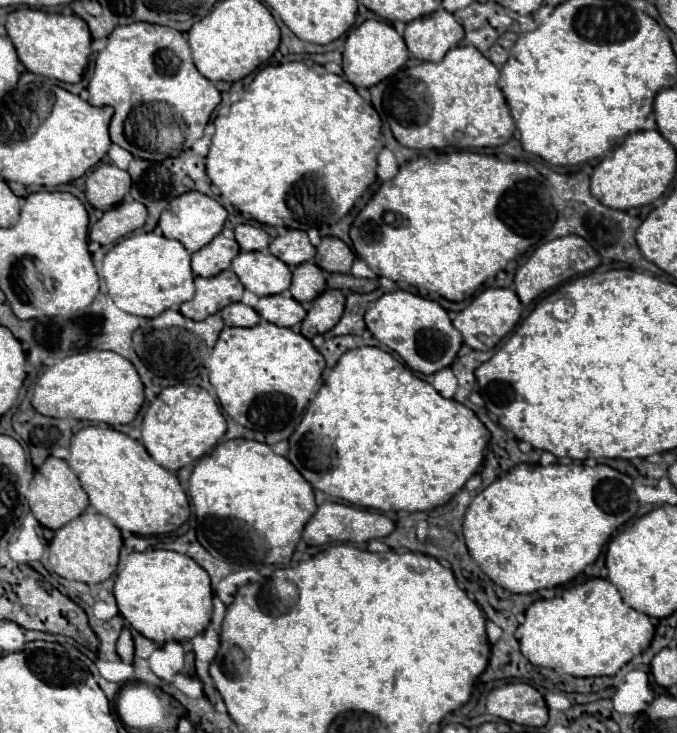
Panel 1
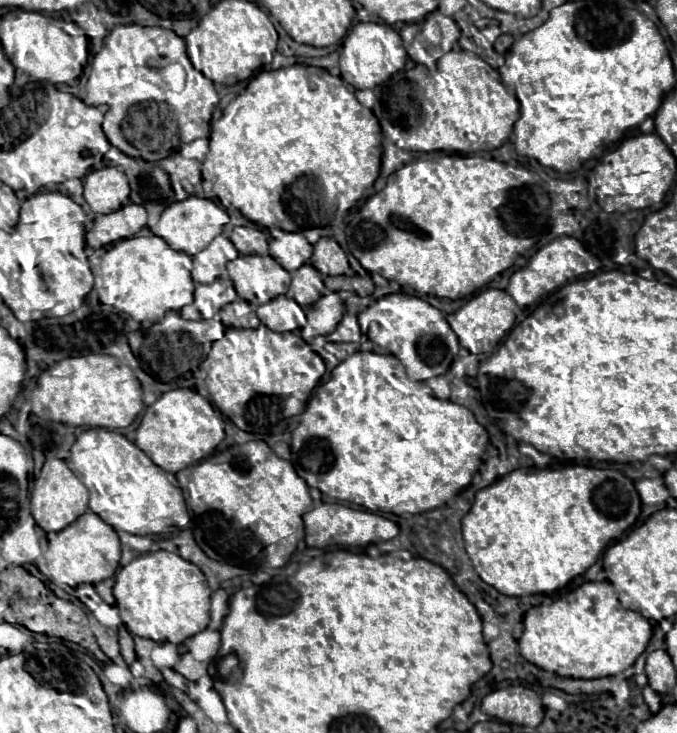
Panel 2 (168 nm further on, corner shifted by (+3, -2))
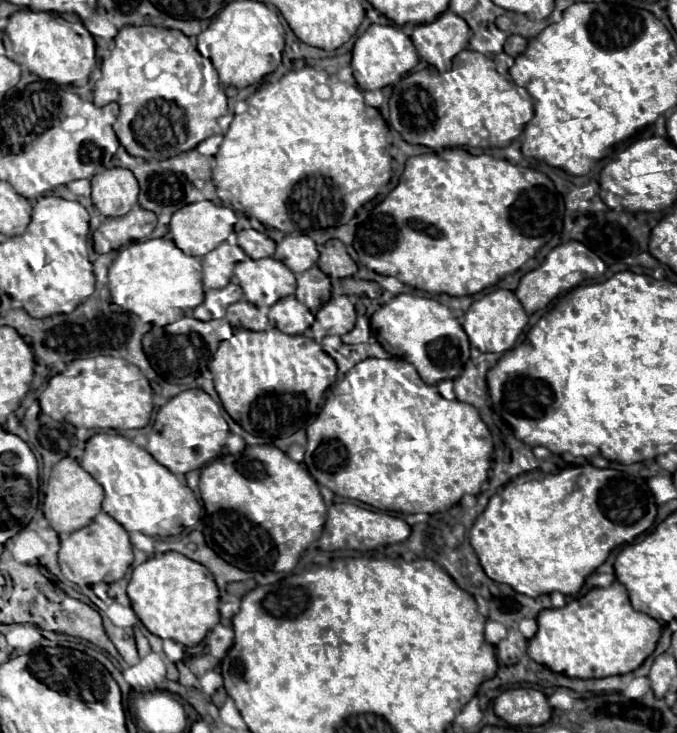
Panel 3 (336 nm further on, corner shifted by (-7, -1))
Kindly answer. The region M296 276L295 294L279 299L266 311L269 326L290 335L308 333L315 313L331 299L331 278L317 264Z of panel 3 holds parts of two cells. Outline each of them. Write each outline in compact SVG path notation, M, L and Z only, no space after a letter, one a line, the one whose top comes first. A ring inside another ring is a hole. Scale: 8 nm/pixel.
M317 264L296 276L296 300L306 305L315 314L320 310L320 306L331 299L331 278L328 277L328 274L323 273Z
M295 294L279 299L266 311L269 326L290 335L306 334L315 320L306 305L296 300Z

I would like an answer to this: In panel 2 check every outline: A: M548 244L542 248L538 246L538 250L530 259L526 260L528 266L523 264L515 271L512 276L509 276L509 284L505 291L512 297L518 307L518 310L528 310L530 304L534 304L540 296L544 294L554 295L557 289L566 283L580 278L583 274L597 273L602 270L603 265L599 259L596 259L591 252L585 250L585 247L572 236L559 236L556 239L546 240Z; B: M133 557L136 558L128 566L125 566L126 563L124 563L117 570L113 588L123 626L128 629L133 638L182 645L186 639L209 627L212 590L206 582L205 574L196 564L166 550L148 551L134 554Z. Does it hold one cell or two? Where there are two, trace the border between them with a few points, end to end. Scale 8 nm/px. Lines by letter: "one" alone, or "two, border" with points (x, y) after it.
A: one
B: one

